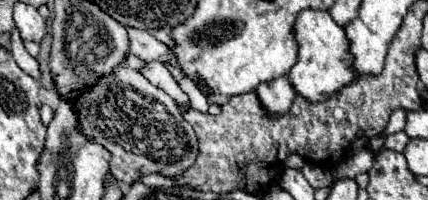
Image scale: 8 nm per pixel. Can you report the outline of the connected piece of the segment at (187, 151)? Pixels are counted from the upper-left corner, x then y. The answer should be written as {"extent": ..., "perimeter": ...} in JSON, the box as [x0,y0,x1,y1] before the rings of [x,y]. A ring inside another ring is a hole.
{"extent":[76,66,198,184],"perimeter":[[[120,66],[112,76],[104,76],[96,82],[96,86],[84,92],[76,100],[76,110],[80,114],[82,132],[102,144],[112,152],[110,172],[122,184],[134,184],[142,174],[162,174],[162,176],[178,176],[186,168],[190,168],[198,156],[198,140],[192,126],[182,118],[178,104],[160,88],[150,84],[140,72]]]}

